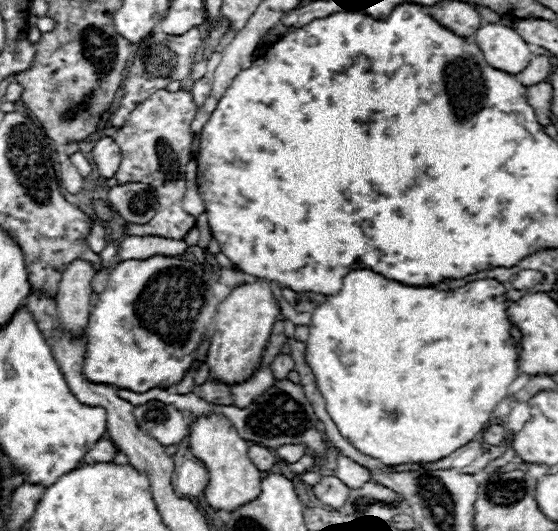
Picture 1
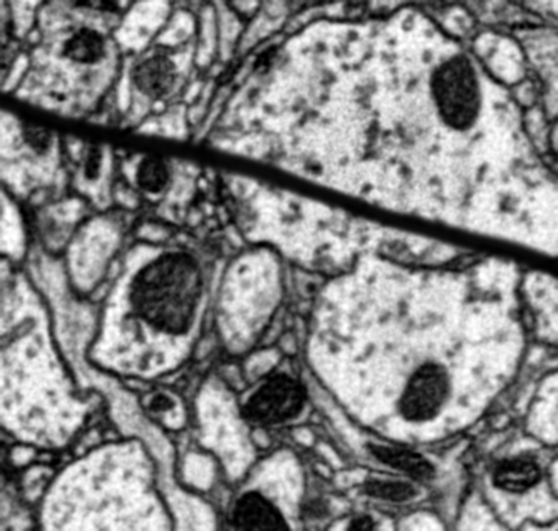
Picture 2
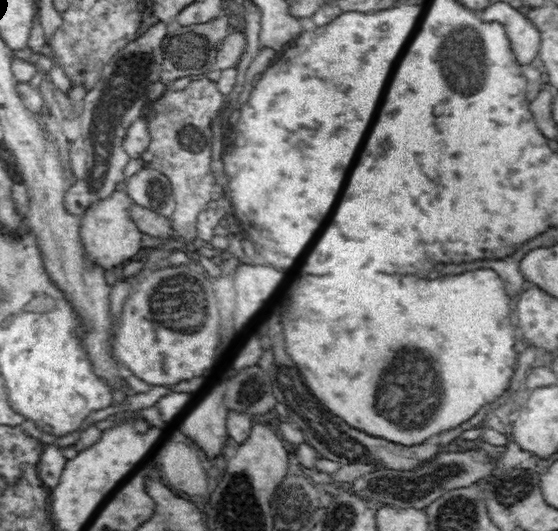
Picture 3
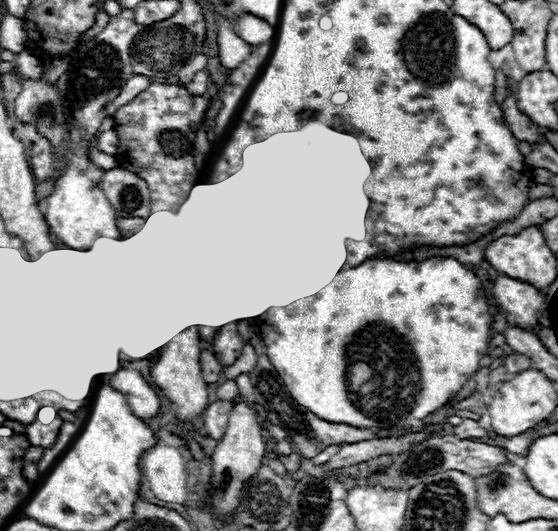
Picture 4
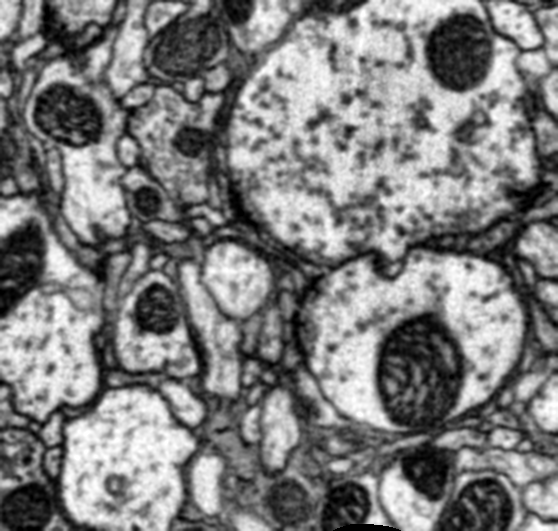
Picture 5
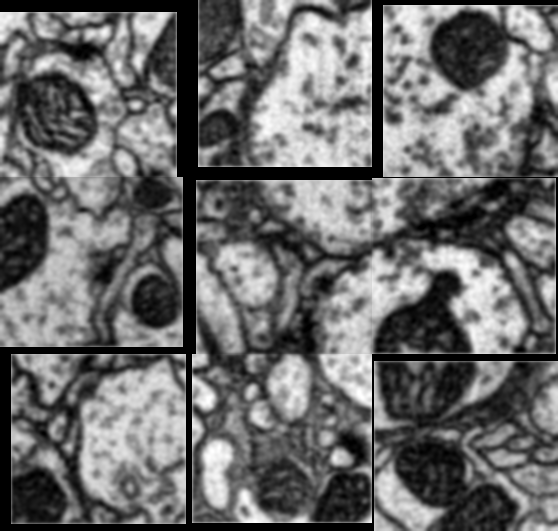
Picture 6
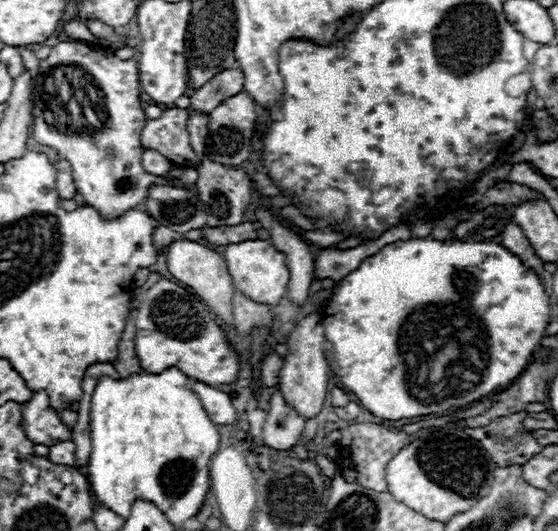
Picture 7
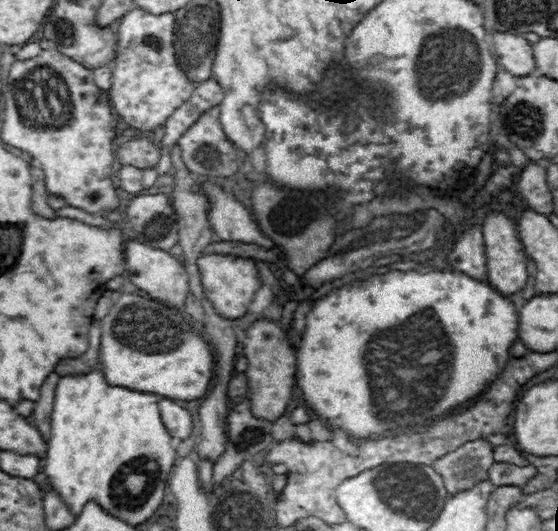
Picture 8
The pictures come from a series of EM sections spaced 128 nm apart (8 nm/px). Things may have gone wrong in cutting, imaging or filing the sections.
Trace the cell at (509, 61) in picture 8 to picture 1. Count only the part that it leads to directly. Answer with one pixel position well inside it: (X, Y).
(505, 49)

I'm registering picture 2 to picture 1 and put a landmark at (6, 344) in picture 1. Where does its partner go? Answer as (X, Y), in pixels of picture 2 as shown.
(8, 339)

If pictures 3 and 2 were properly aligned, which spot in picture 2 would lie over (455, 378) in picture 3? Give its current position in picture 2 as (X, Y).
(469, 366)

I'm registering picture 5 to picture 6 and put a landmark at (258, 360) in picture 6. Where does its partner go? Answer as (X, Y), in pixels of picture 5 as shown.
(252, 368)

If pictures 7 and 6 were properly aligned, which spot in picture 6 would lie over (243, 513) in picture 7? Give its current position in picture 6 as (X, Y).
(227, 496)

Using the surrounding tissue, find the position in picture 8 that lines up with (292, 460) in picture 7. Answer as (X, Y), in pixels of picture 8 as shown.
(247, 484)

